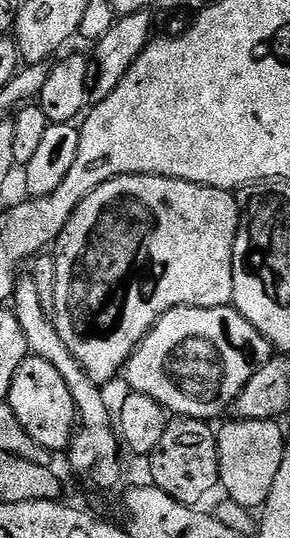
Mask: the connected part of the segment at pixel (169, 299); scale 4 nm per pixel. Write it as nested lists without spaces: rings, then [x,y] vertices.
[[[119,176],[113,180],[108,180],[102,186],[98,186],[98,190],[94,190],[84,201],[74,210],[74,214],[70,218],[70,222],[66,222],[66,226],[62,230],[62,234],[54,245],[54,255],[56,258],[56,314],[54,323],[58,334],[62,338],[62,342],[66,342],[66,350],[70,350],[70,354],[74,356],[76,361],[82,366],[82,370],[86,370],[88,377],[95,384],[107,386],[115,376],[119,377],[123,373],[124,366],[132,356],[132,351],[141,344],[146,338],[146,334],[152,329],[158,321],[161,320],[170,310],[175,308],[227,308],[232,304],[232,291],[234,290],[234,274],[232,273],[232,259],[234,258],[234,242],[238,234],[238,226],[240,225],[240,209],[242,207],[239,199],[235,200],[233,193],[226,188],[211,188],[210,186],[202,186],[194,182],[186,182],[185,180],[171,180],[169,176]]]

